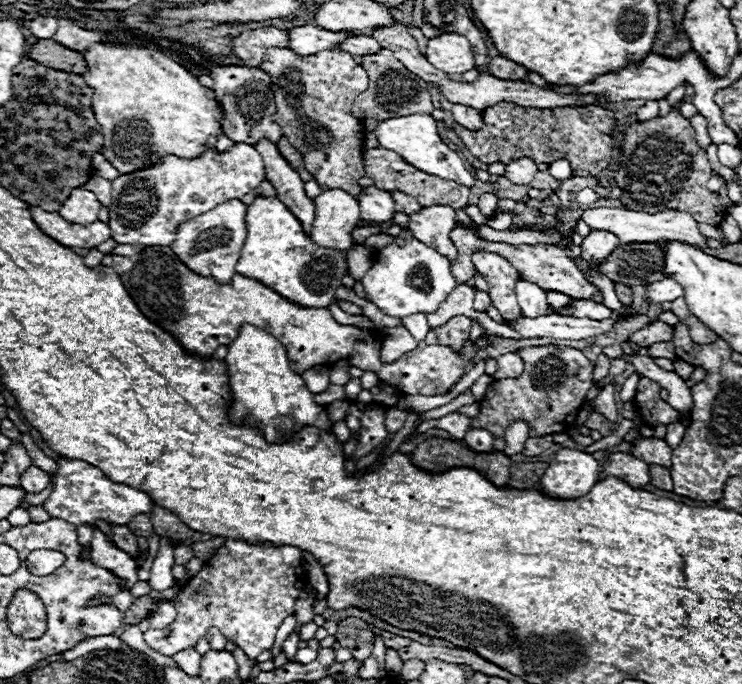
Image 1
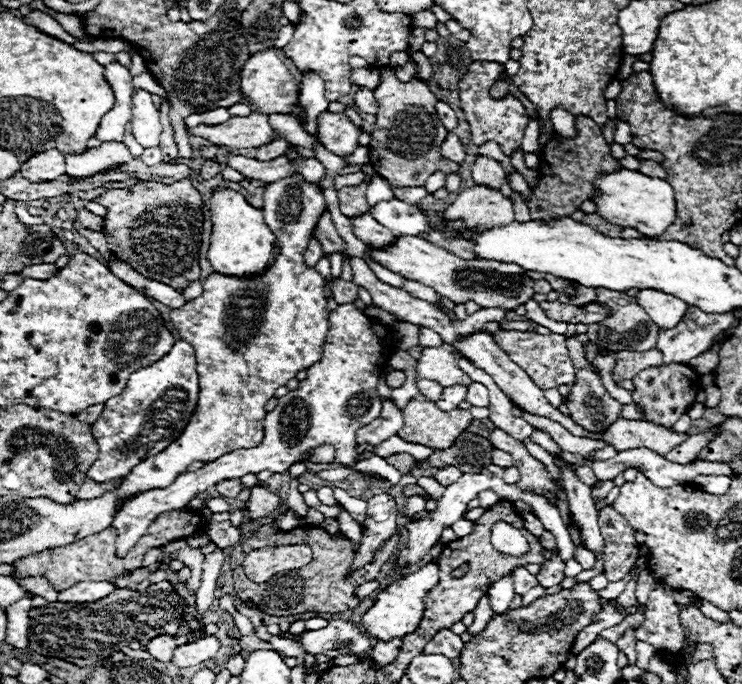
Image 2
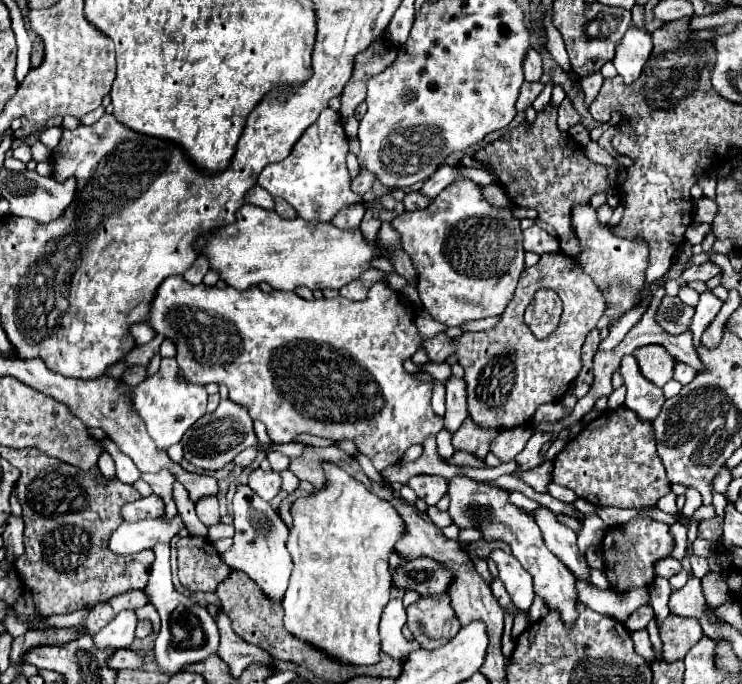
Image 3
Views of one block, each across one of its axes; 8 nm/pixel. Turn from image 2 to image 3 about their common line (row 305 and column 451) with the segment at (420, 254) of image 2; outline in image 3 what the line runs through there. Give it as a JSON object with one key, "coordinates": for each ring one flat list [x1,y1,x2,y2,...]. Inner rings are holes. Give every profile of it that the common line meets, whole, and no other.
{"coordinates":[[454,476,448,480,448,496,450,496,450,508,448,514,452,518,452,524,458,528,476,528,482,532,482,540,486,542,504,542,510,546,510,552,514,558,520,560,520,564,532,574,534,578,534,592,550,606,550,610,558,610,562,614,562,620,566,626,570,626,576,618,576,590,574,582,576,578,568,568,564,568,562,560,558,560,556,554,548,550,544,544,540,528,536,528,534,518,518,508,516,504,508,502,508,490,494,488,486,482,472,480,468,476]]}

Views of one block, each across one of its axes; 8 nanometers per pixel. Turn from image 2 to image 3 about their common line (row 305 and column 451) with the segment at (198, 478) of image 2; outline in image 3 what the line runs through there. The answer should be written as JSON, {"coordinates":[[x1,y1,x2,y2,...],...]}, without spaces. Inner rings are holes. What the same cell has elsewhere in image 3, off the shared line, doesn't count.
{"coordinates":[[168,276,156,290,156,296,152,298,150,302,150,312,148,312,148,320,146,324,156,332,156,334,162,334,164,338,172,340,174,346,176,346,176,360,178,360,178,366,182,370,182,374,190,380,190,382,196,382,196,384,210,384,210,382,216,382,216,384,224,384,230,392,230,400,244,406,250,416,254,420,262,420,268,428,268,434,270,438,276,442,276,444,282,444,282,442,292,442,298,434,314,434,314,436,322,436,322,438,328,438,328,440,334,440,334,442,340,442,340,440,352,440,358,448,360,454,366,454,374,468,380,472,396,462,400,462,402,454,414,446,414,444,424,444,424,440,428,436,436,436,440,432,440,428,444,426,442,418,436,416,436,412,432,412,432,406,430,406,430,394,432,394,432,386,426,384,426,382,416,382,406,370,404,370,404,360,408,360,418,346,423,346,425,351,433,363,444,363,444,360,454,352,454,346,452,346,452,338,448,338,444,332,437,334,431,339,423,340,421,336,418,336,418,330,412,322,414,318,414,312,410,308,410,314,404,314,404,310,408,308,406,306,408,298,402,294,402,292,396,292,392,290,386,282,376,282,370,292,368,292,368,298,362,300,362,302,352,302,352,300,346,300,342,296,338,298,312,298,312,300,306,300,306,298,300,298,296,292,284,292,284,290,272,290,272,292,262,292,258,286,250,286,248,290,236,290,232,286,226,286,226,288,218,288,218,286,206,286,206,284,188,284,182,276]]}

